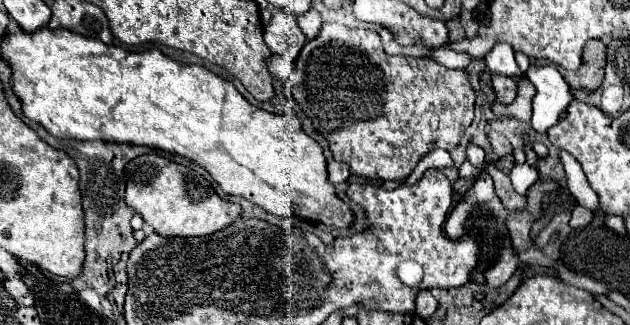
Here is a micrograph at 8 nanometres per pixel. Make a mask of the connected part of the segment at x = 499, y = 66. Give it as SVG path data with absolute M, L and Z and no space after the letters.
M496 44L486 56L484 56L486 68L492 74L504 74L504 76L520 76L520 70L514 60L514 50L510 44Z

